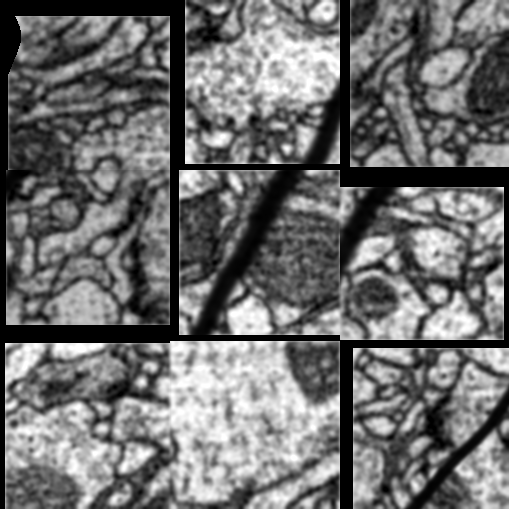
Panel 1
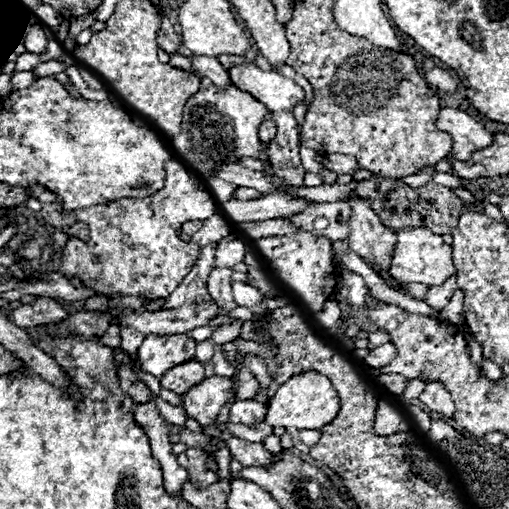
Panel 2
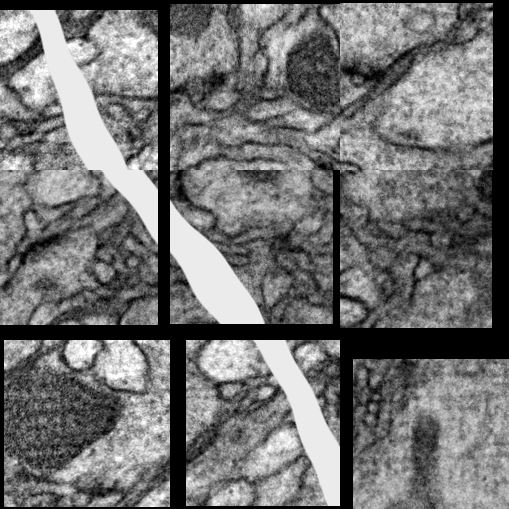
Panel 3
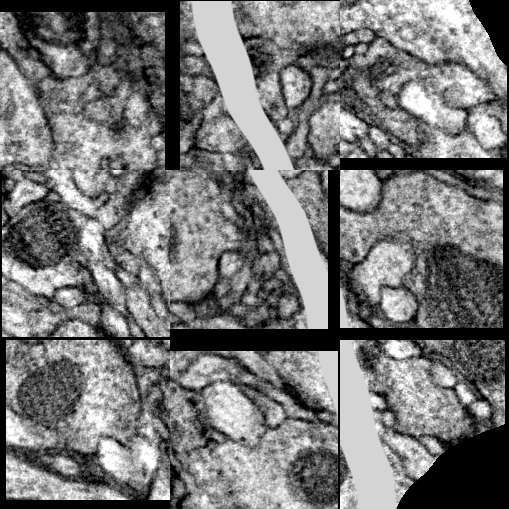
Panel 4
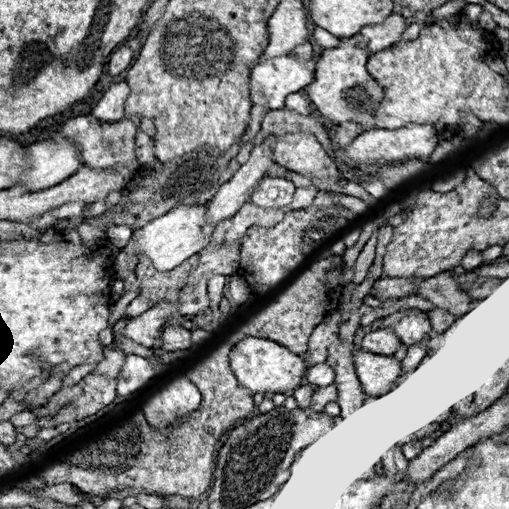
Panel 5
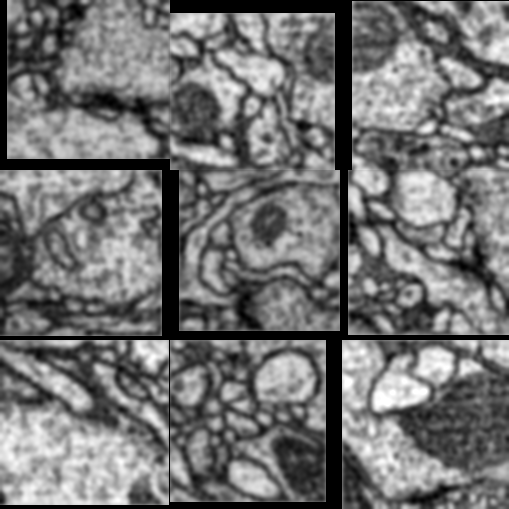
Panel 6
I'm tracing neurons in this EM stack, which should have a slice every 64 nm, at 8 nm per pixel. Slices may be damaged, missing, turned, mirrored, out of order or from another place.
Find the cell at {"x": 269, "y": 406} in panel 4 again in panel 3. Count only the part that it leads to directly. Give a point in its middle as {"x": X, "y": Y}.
{"x": 35, "y": 226}

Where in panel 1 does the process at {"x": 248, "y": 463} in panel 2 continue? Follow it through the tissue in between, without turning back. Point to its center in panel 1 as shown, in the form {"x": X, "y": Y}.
{"x": 443, "y": 128}

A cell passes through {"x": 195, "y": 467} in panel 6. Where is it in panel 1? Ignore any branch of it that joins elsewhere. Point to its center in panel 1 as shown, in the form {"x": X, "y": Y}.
{"x": 395, "y": 94}

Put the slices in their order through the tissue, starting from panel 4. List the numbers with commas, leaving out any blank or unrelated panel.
4, 3, 2, 6, 1, 5

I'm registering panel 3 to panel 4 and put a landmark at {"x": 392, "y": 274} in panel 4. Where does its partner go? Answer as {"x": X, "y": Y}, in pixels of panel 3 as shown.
{"x": 110, "y": 359}

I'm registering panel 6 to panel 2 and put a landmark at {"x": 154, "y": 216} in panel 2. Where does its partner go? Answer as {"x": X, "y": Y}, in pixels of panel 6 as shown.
{"x": 124, "y": 214}

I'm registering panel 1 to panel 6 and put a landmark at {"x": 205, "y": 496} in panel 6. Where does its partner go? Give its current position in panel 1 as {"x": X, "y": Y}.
{"x": 399, "y": 53}

